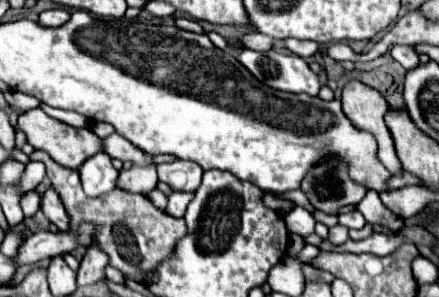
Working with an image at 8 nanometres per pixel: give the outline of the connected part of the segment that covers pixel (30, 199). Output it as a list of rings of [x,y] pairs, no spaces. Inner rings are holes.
[[[28,192],[28,194],[22,196],[20,204],[22,204],[22,210],[24,210],[24,216],[26,216],[26,218],[34,216],[34,214],[40,210],[40,198],[42,198],[42,196],[40,196],[38,192]]]

